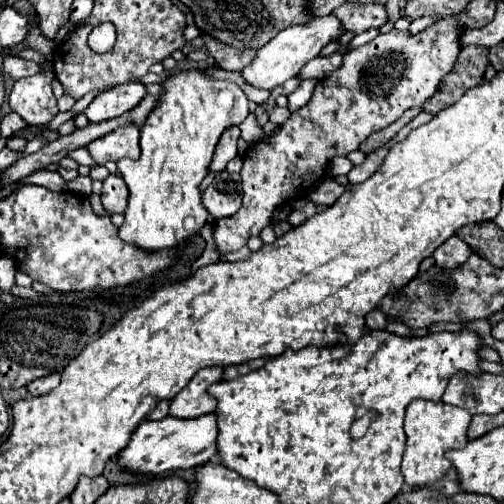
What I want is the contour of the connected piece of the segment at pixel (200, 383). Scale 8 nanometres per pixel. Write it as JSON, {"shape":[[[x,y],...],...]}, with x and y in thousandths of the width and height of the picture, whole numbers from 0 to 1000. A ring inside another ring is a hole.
{"shape":[[[407,728],[403,736],[395,736],[379,760],[359,772],[347,792],[339,792],[339,808],[335,808],[335,823],[351,827],[351,831],[387,831],[395,823],[411,823],[427,815],[427,796],[419,792],[419,784],[411,784],[411,768],[431,760],[442,748],[442,732],[438,728]]]}

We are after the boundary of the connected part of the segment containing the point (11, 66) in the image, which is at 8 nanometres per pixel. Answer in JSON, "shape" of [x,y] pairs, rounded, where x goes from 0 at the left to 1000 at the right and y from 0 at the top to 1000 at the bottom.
{"shape":[[[10,113],[6,121],[6,137],[10,145],[18,145],[26,157],[42,157],[42,153],[58,153],[81,141],[81,133],[65,121],[50,121],[38,113]]]}

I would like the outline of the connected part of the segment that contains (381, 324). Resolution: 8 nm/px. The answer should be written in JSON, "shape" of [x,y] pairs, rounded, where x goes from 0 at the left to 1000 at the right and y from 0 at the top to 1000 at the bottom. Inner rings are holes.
{"shape":[[[744,613],[744,617],[736,617],[728,625],[728,649],[736,657],[756,657],[756,653],[764,653],[764,645],[768,645],[768,633],[764,633],[764,625],[752,613]]]}

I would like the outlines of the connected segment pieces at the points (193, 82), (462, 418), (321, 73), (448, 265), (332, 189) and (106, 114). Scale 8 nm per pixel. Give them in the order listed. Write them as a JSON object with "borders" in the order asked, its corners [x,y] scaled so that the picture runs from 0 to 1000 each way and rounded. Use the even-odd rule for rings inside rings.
{"borders":[[[[375,137],[319,161],[312,204],[280,252],[280,312],[268,319],[232,319],[232,331],[244,343],[244,355],[260,383],[256,411],[248,419],[248,442],[236,450],[236,470],[248,482],[264,482],[288,498],[339,494],[399,454],[415,423],[399,403],[395,363],[415,343],[423,300],[438,264],[462,248],[478,248],[478,240],[486,240],[494,228],[490,204],[490,188],[474,169],[423,157],[403,137]]],[[[823,792],[819,800],[812,800],[804,819],[804,843],[800,843],[808,863],[808,891],[796,919],[796,938],[812,966],[863,958],[895,931],[895,915],[883,907],[883,895],[927,883],[931,835],[935,835],[931,815],[903,804],[887,804],[879,796]]],[[[661,105],[649,113],[625,113],[617,125],[609,125],[609,133],[597,137],[593,157],[617,157],[617,153],[641,157],[641,153],[657,149],[677,129],[677,113],[681,113],[677,105]]],[[[895,470],[887,474],[887,482],[879,482],[879,490],[867,490],[859,502],[863,526],[871,534],[903,534],[915,530],[935,506],[935,494],[927,490],[927,482],[911,478],[911,470]]],[[[649,351],[649,355],[641,355],[641,359],[617,379],[617,395],[621,395],[621,403],[629,403],[629,407],[657,407],[657,403],[665,403],[665,399],[673,395],[673,387],[677,387],[681,379],[685,379],[681,367],[665,363],[657,351]]],[[[280,165],[232,169],[185,196],[185,204],[169,216],[177,244],[204,244],[228,236],[280,204],[288,192],[288,173]]]]}

